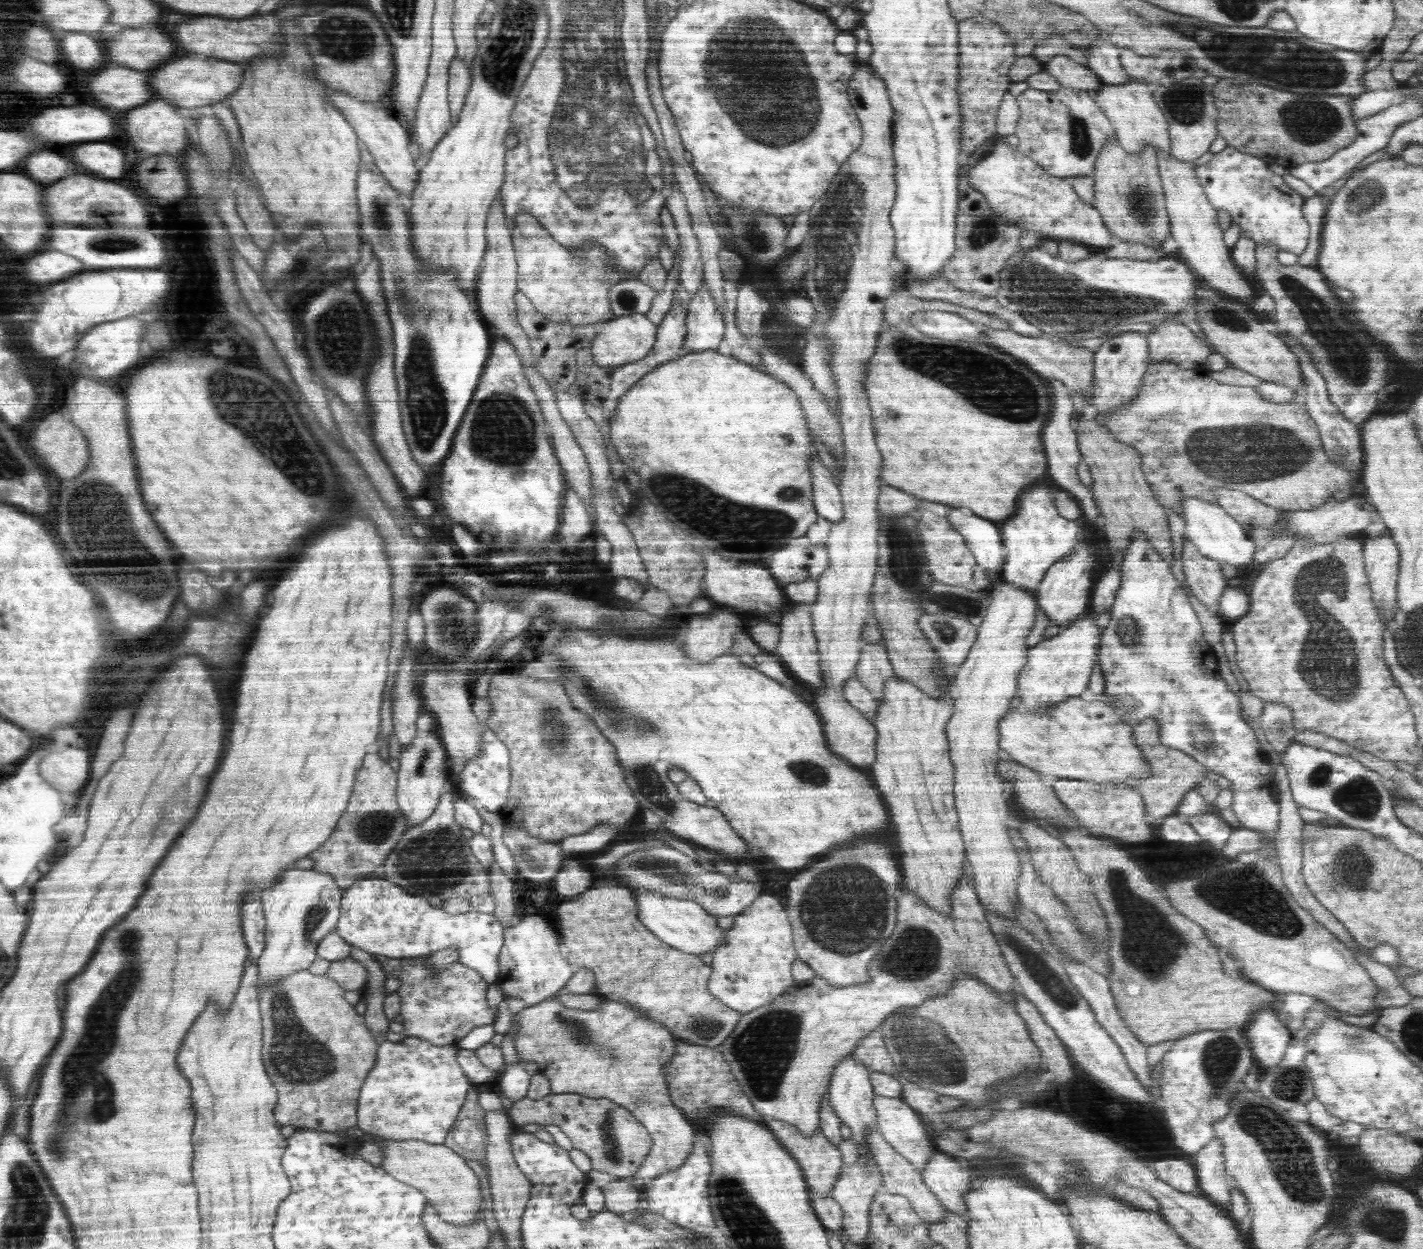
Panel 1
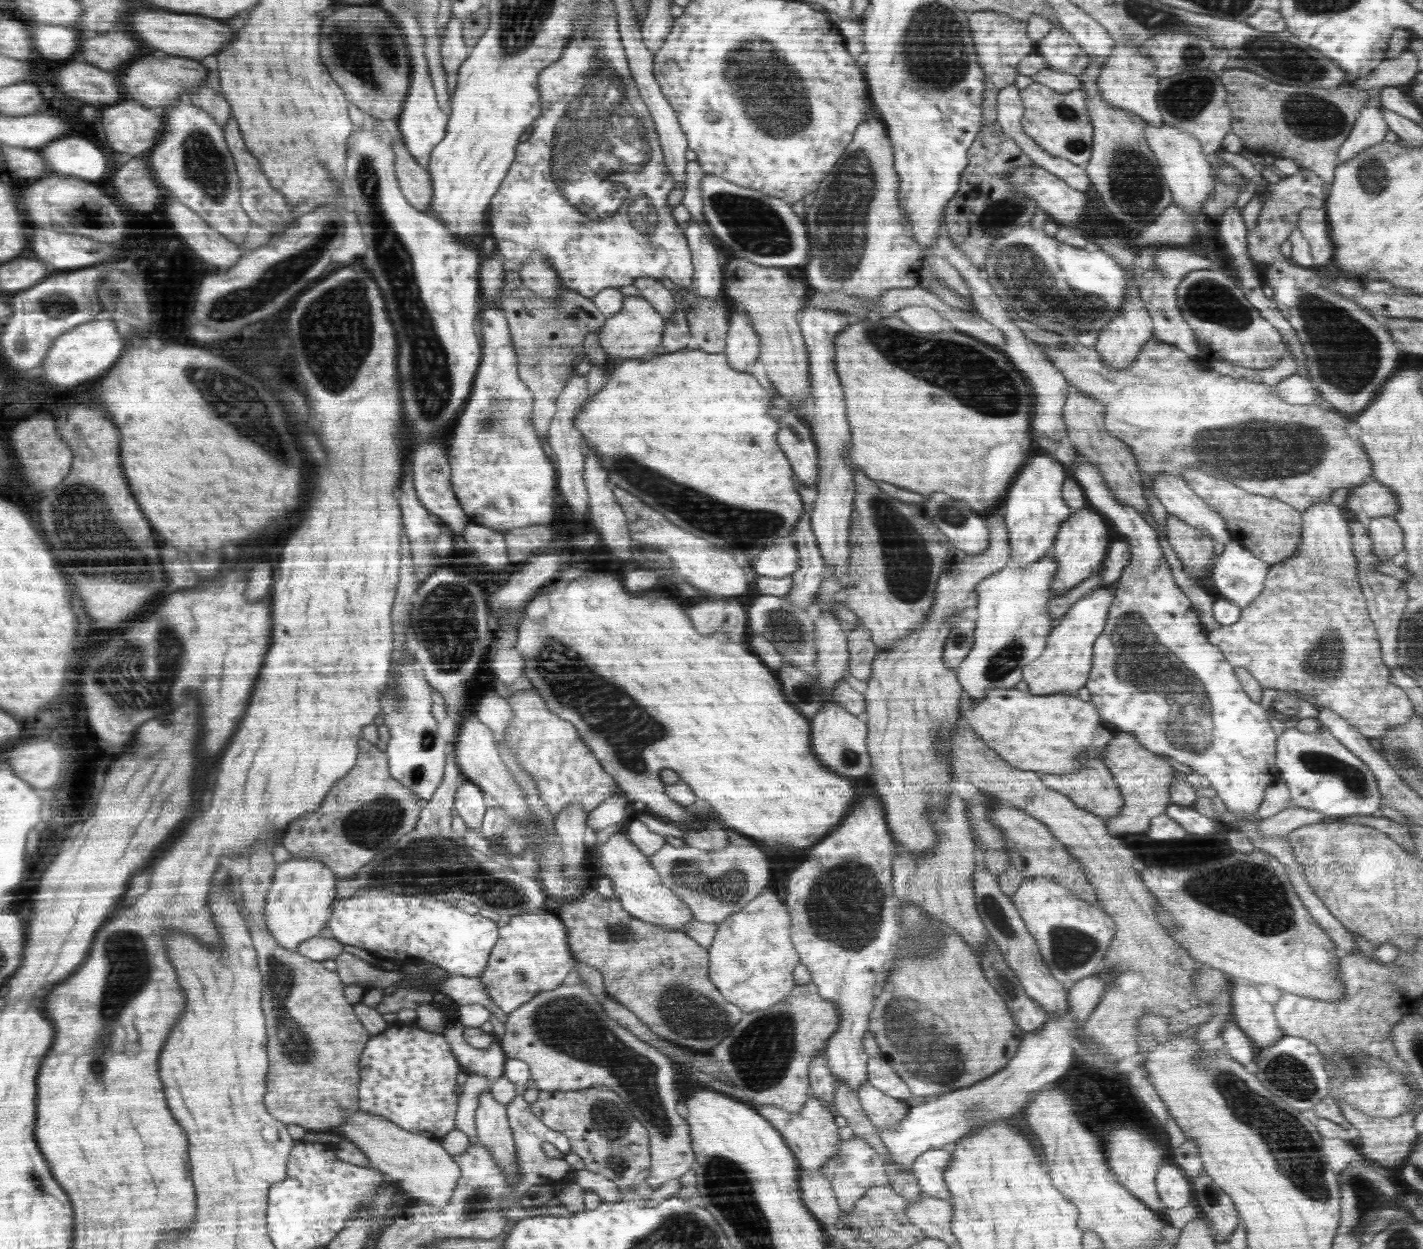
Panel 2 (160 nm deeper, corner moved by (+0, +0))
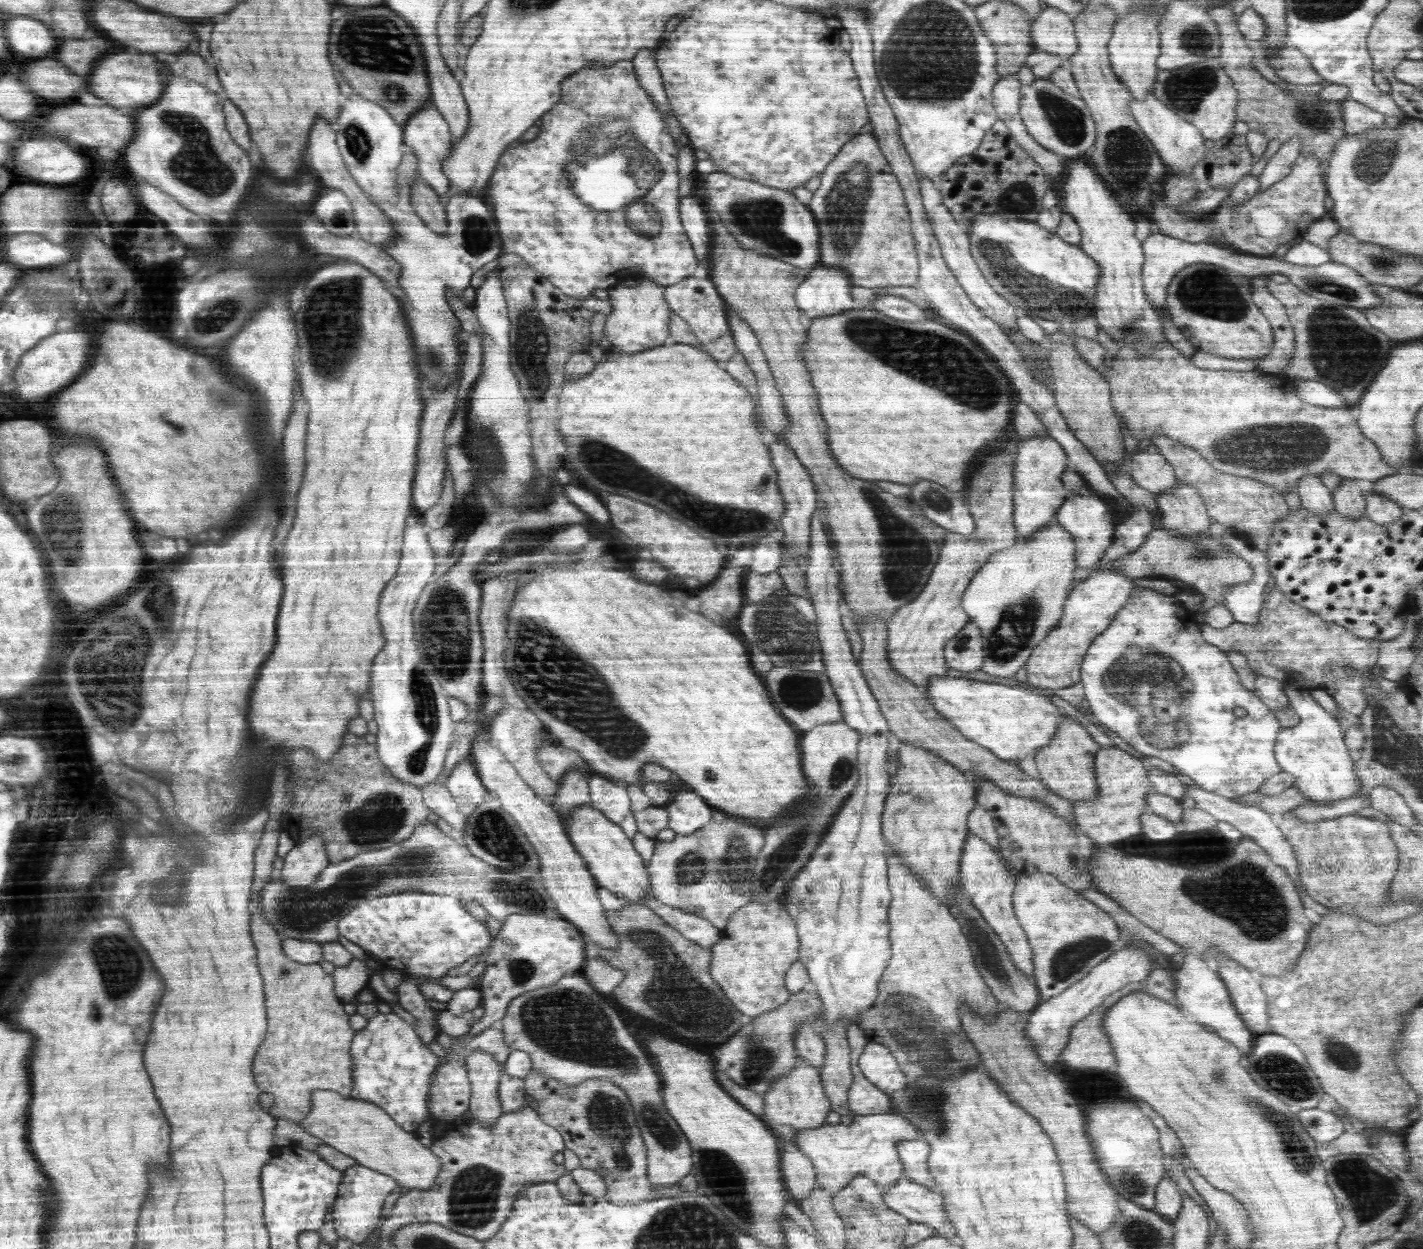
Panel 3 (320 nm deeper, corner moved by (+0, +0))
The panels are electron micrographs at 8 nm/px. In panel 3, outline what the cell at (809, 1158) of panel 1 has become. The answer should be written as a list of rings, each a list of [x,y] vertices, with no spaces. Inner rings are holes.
[[[800,1056],[797,1058],[797,1063],[796,1070],[786,1074],[785,1077],[778,1078],[769,1092],[763,1095],[764,1117],[768,1116],[770,1126],[778,1131],[784,1144],[788,1142],[792,1146],[795,1146],[793,1142],[798,1131],[818,1128],[821,1124],[830,1122],[830,1111],[832,1110],[832,1101],[825,1093],[820,1071]]]

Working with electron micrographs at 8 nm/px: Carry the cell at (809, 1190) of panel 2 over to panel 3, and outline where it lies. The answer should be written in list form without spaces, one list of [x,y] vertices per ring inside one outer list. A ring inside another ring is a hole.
[[[788,1144],[782,1150],[781,1166],[784,1183],[797,1202],[804,1201],[814,1189],[818,1188],[817,1173],[812,1159],[802,1154],[795,1146]]]

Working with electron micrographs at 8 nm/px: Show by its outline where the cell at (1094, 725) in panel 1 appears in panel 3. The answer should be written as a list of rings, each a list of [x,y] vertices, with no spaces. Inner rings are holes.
[[[934,677],[925,696],[952,722],[966,738],[981,743],[1006,762],[1022,761],[1030,752],[1036,753],[1054,740],[1065,715],[1060,709],[1036,692],[999,683],[982,682],[957,677]]]

